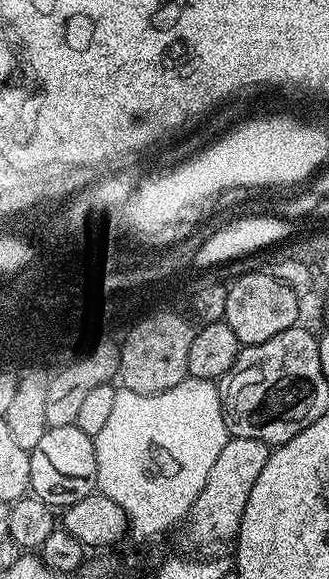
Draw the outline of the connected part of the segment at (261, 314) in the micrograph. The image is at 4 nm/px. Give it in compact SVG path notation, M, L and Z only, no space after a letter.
M255 270L252 274L243 274L235 283L227 286L225 296L225 312L222 321L233 328L233 336L237 336L240 347L252 346L253 344L265 344L277 332L285 332L293 328L300 321L299 318L300 295L293 292L281 280L277 280L270 272L263 274Z

